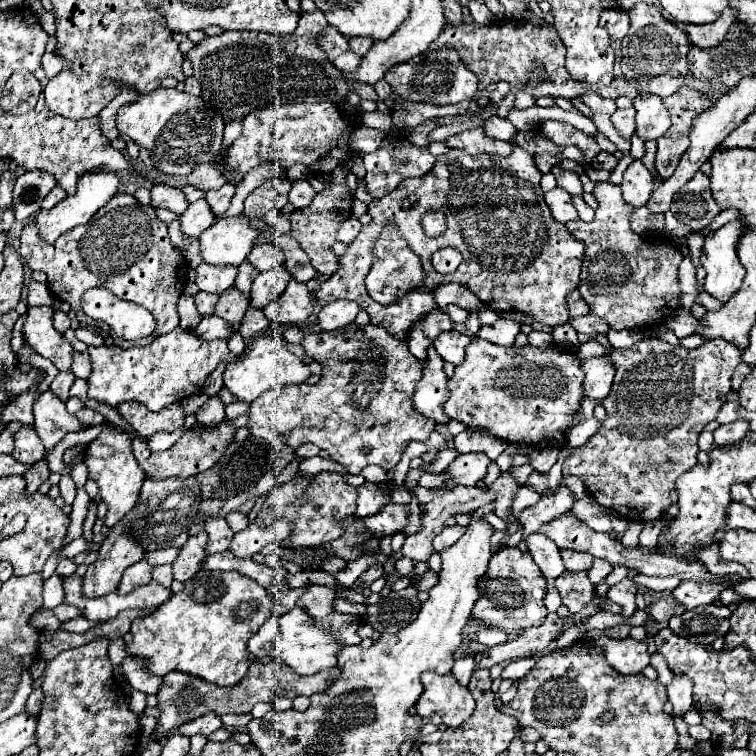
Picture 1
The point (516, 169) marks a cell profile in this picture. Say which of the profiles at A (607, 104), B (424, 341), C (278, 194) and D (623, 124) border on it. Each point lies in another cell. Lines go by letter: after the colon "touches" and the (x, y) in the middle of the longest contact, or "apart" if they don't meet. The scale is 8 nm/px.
A: apart
B: touches (416, 322)
C: apart
D: apart

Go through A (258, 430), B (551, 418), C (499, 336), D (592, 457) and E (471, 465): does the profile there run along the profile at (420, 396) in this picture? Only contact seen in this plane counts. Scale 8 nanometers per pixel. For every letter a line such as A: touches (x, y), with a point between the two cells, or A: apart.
A: touches (415, 407)
B: touches (446, 400)
C: apart
D: apart
E: apart

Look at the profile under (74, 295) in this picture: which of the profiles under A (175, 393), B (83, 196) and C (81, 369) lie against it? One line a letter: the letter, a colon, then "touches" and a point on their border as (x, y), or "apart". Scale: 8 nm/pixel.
A: touches (147, 343)
B: touches (71, 227)
C: apart

